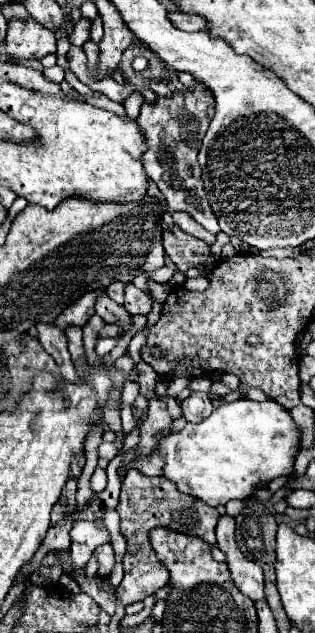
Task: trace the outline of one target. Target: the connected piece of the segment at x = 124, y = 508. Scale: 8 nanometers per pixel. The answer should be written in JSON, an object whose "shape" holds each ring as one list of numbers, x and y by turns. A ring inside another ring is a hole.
{"shape":[[129,469,127,475,123,477,117,513,121,517,121,535,127,541,127,551,123,555,125,577,117,589,123,605,143,601,169,581,167,569,161,567,161,563,157,563,157,557,153,555,153,549,149,545,147,537,149,529,167,527,173,531,183,531,187,535,197,535,207,543,215,543,215,525,219,521,217,509,209,507,207,503,201,503,201,499,193,499,191,495,181,495,181,491,177,491,177,485,169,483,169,479,165,477,149,479,139,471]]}

